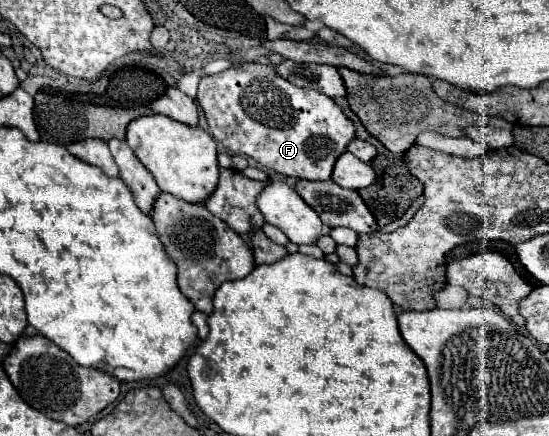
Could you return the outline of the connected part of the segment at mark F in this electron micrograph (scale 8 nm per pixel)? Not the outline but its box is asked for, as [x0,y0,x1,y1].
[197,62,355,180]

